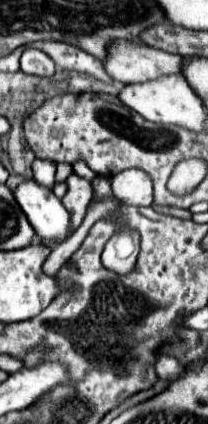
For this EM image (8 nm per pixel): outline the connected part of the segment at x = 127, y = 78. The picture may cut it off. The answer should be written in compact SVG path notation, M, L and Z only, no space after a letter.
M118 45L118 49L110 53L110 61L104 61L104 65L110 77L124 85L182 73L182 57L150 49L148 45Z

